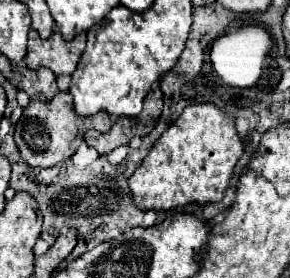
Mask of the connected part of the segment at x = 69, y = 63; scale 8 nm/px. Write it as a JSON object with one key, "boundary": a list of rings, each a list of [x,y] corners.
{"boundary":[[[35,29],[29,31],[29,45],[25,55],[25,65],[35,69],[39,65],[49,67],[55,75],[71,75],[81,59],[87,35],[81,33],[73,41],[65,41],[57,31],[47,39],[41,39]]]}

